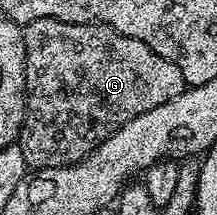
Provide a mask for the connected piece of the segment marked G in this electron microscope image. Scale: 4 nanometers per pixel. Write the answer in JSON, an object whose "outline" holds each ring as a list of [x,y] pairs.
{"outline":[[[47,17],[46,19],[32,21],[30,24],[23,26],[23,30],[24,46],[26,47],[26,75],[24,76],[26,96],[24,98],[24,125],[20,129],[18,148],[24,156],[25,166],[31,167],[33,170],[73,165],[74,162],[80,161],[83,157],[94,152],[110,135],[114,135],[114,131],[118,131],[126,123],[130,123],[130,119],[134,119],[146,111],[154,111],[154,107],[159,107],[161,103],[174,99],[174,95],[178,95],[186,88],[182,79],[182,71],[178,71],[178,67],[174,63],[170,63],[170,59],[162,59],[162,55],[158,55],[158,51],[146,47],[146,43],[142,43],[138,39],[130,39],[130,35],[122,35],[111,29],[109,25],[99,23],[79,25],[78,23],[59,21]]]}

